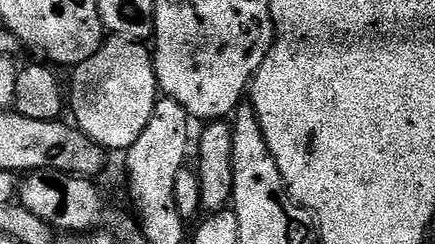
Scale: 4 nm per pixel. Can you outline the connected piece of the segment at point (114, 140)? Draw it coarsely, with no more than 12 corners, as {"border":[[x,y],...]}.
{"border":[[108,38],[75,65],[75,127],[134,146],[158,99],[151,51]]}

